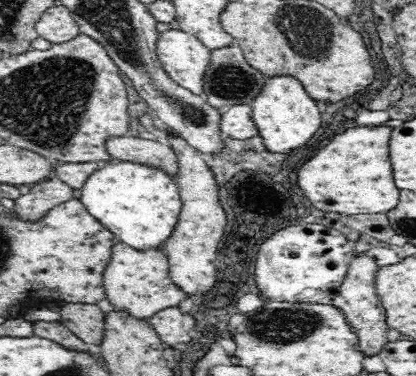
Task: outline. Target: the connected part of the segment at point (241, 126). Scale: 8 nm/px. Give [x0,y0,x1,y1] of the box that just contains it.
[220,104,258,140]

